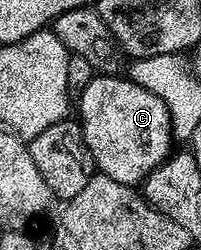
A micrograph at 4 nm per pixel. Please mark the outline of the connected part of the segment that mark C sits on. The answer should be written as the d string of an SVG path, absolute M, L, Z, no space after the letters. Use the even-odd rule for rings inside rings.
M95 74L87 86L78 93L78 123L83 125L83 137L93 154L95 167L113 182L142 185L147 175L160 168L173 151L171 115L157 98L145 90L141 82L122 80L119 74Z

